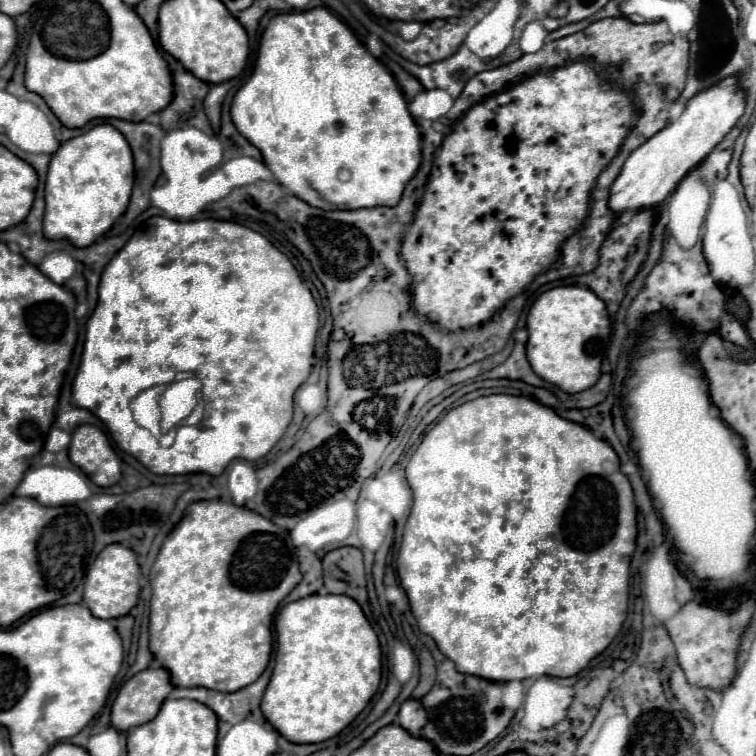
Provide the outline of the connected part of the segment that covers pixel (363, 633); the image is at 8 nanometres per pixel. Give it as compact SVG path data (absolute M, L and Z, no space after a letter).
M312 594L286 604L276 618L278 652L270 684L262 698L266 720L290 742L312 744L340 734L372 700L382 676L382 650L378 636L362 608L350 596Z

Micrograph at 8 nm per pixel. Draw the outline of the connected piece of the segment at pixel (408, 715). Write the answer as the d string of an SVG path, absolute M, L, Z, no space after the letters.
M406 700L398 712L398 724L408 730L412 736L420 736L420 730L424 728L428 720L426 708L422 708L420 700Z

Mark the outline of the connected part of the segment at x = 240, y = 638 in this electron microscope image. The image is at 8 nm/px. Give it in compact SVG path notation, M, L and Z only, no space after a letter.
M202 500L186 508L180 524L166 536L150 572L150 650L170 672L174 686L204 686L236 692L260 678L272 654L272 618L278 604L294 590L302 572L286 528L222 500Z

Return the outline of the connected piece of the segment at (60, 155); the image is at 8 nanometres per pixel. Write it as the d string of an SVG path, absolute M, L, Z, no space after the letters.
M98 124L92 130L60 144L52 154L46 180L44 236L50 240L68 238L74 246L86 248L98 236L106 234L116 218L124 214L134 184L134 162L126 138L110 124Z

